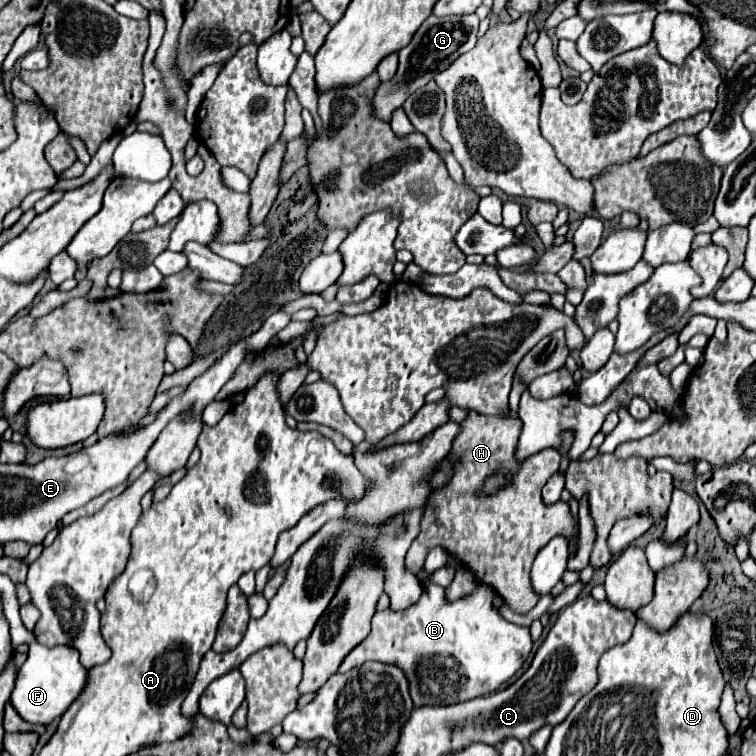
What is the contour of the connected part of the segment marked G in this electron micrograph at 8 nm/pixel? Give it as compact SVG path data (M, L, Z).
M430 15L422 27L416 31L412 43L400 51L400 67L390 83L380 83L374 95L374 111L394 111L400 107L408 95L434 79L436 73L450 67L458 55L470 51L476 45L480 19L476 15L460 15L460 17L434 17Z

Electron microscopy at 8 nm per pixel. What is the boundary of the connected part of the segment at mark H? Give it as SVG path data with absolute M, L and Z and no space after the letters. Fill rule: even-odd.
M468 411L466 419L460 423L460 435L454 437L450 449L452 477L444 487L434 489L428 497L420 521L420 533L406 553L406 569L418 573L428 551L434 545L442 545L448 553L470 567L478 581L496 589L514 613L526 615L541 598L530 585L530 569L536 553L554 535L562 533L572 537L574 521L568 503L546 505L542 501L542 487L550 475L560 469L560 453L556 449L544 449L526 461L518 461L514 449L520 431L522 421L518 421L518 417L498 419ZM502 469L512 473L510 481L496 493L486 495L482 491L486 479L498 475Z

